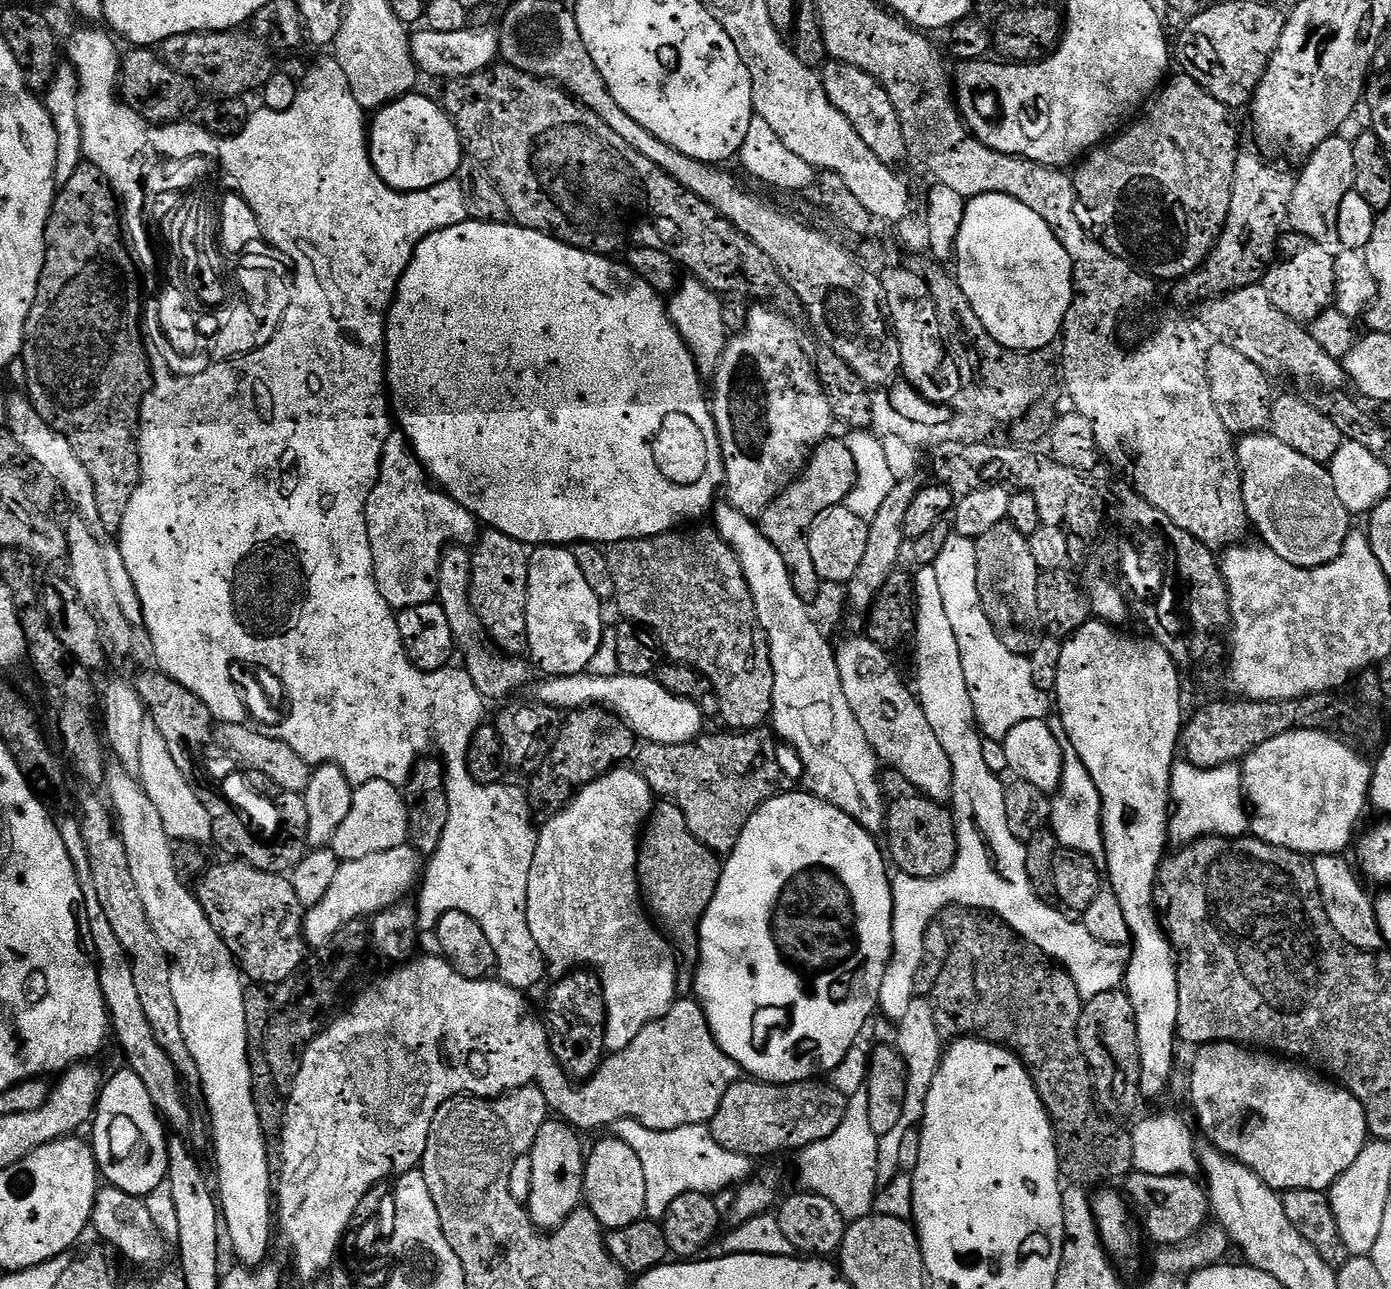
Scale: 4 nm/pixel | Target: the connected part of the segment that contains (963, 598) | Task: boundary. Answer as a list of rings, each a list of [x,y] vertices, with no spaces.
[[[955,534],[946,538],[946,546],[942,549],[942,554],[938,554],[934,567],[938,574],[938,586],[942,589],[942,602],[946,606],[946,615],[950,617],[950,626],[954,626],[954,638],[958,638],[958,650],[962,654],[962,674],[966,674],[966,686],[970,690],[970,702],[974,706],[976,727],[985,737],[1003,741],[1010,734],[1010,730],[1014,730],[1014,726],[1031,720],[1044,720],[1048,708],[1050,712],[1049,693],[1038,690],[1038,686],[1034,684],[1034,674],[1030,670],[1028,657],[1006,650],[990,618],[986,618],[986,610],[978,594],[976,540],[970,536]]]

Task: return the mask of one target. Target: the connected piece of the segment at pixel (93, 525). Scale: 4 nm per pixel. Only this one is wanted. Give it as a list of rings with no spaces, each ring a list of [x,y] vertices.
[[[12,394],[7,399],[6,425],[13,432],[14,438],[18,440],[18,446],[21,447],[23,455],[29,456],[68,495],[68,500],[76,507],[74,509],[78,515],[91,529],[95,530],[96,540],[101,544],[102,557],[106,564],[107,577],[110,578],[111,590],[115,595],[115,601],[118,602],[119,609],[122,610],[123,617],[130,625],[143,625],[142,602],[138,598],[138,590],[134,590],[134,578],[130,578],[130,570],[126,570],[126,562],[122,558],[119,543],[105,528],[100,527],[98,502],[94,498],[94,484],[90,474],[86,474],[86,466],[82,466],[78,454],[74,454],[74,446],[70,446],[70,442],[66,442],[66,438],[62,438],[62,434],[58,434],[58,430],[50,427],[46,418],[42,418],[42,414],[38,414],[38,410],[34,410],[32,401],[28,399],[27,395],[14,396]]]

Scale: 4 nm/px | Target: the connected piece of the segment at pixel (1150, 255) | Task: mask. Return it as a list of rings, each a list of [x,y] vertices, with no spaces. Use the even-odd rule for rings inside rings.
[[[1183,74],[1174,76],[1159,89],[1158,95],[1147,105],[1146,111],[1139,119],[1129,123],[1115,138],[1109,139],[1099,148],[1093,148],[1087,156],[1079,161],[1078,167],[1075,169],[1077,172],[1074,172],[1074,183],[1078,205],[1076,216],[1080,219],[1082,227],[1087,228],[1100,241],[1102,247],[1110,250],[1110,254],[1122,258],[1133,268],[1149,277],[1155,278],[1157,276],[1160,280],[1179,282],[1203,265],[1212,253],[1216,241],[1219,240],[1220,231],[1224,229],[1224,223],[1230,214],[1230,198],[1232,197],[1234,166],[1236,165],[1238,147],[1236,148],[1236,124],[1232,121],[1233,109],[1228,108],[1222,102],[1218,102],[1218,98],[1214,98],[1202,86],[1198,86],[1198,82],[1194,82],[1194,78]]]

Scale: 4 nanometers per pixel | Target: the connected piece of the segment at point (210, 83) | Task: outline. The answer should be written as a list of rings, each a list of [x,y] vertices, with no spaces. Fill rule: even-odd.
[[[244,30],[172,36],[159,45],[158,51],[175,72],[183,72],[193,84],[201,89],[209,88],[212,91],[209,93],[220,98],[247,97],[248,88],[263,89],[268,79],[278,71],[269,46]]]

